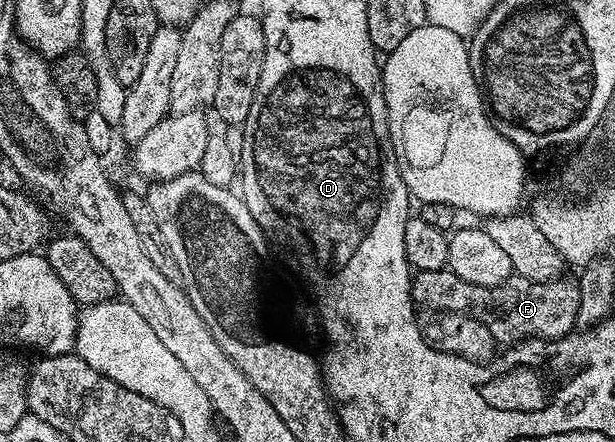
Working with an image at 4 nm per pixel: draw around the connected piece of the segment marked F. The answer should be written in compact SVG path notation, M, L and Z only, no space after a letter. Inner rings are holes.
M449 267L436 271L417 271L410 282L415 306L440 313L466 313L492 331L499 346L509 347L528 337L553 339L575 332L580 311L580 287L577 280L533 281L512 275L496 287L480 287L460 279Z

